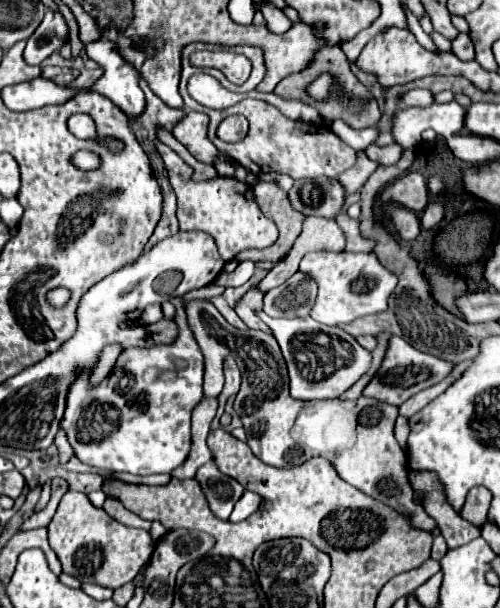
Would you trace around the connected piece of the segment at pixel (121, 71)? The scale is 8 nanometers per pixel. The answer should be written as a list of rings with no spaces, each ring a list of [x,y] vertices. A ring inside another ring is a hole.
[[[98,40],[86,46],[88,56],[104,68],[104,76],[90,88],[110,98],[124,114],[138,116],[144,110],[144,92],[138,86],[140,72],[120,54],[112,40]]]

